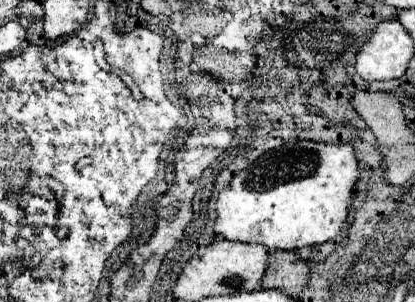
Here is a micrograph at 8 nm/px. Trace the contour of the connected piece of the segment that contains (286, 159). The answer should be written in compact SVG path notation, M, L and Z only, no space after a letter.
M293 142L263 154L249 168L241 170L217 198L217 220L213 232L229 242L261 244L267 250L299 250L303 246L317 246L335 238L347 218L353 188L359 178L359 166L351 144L323 144L323 142Z

